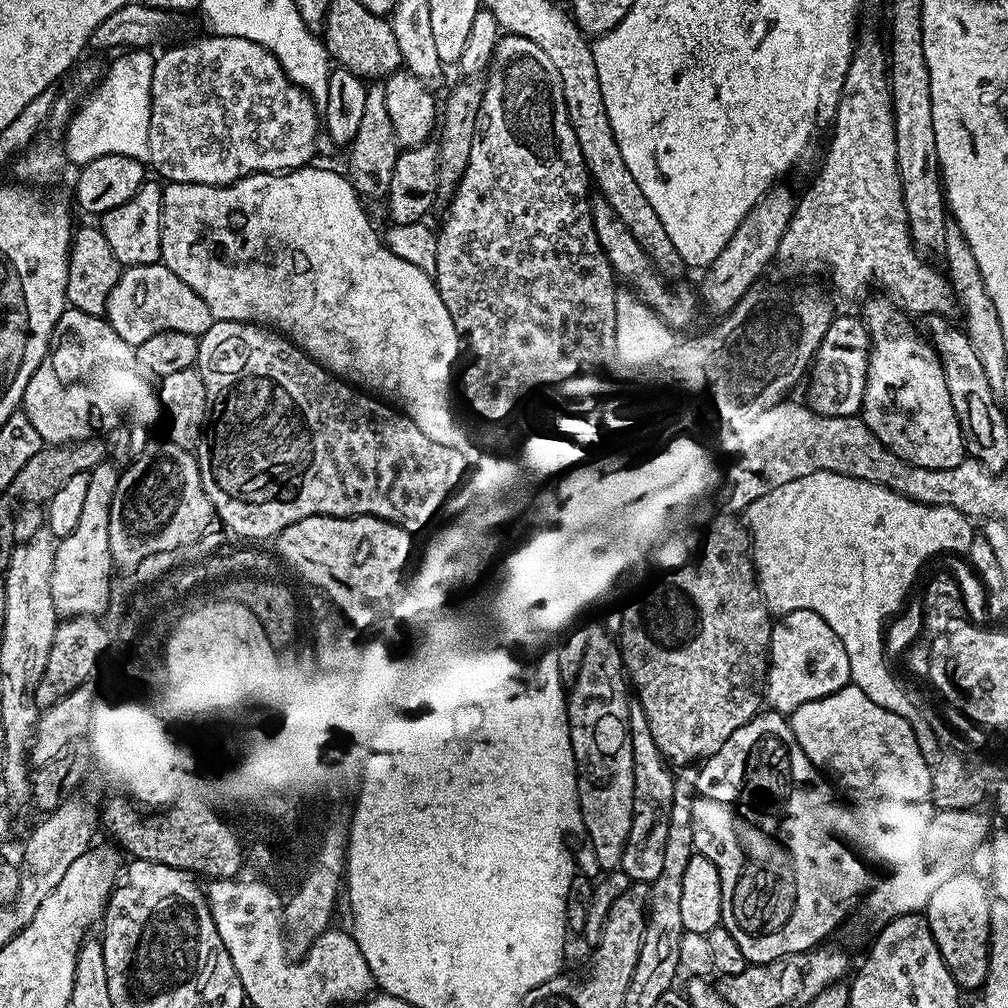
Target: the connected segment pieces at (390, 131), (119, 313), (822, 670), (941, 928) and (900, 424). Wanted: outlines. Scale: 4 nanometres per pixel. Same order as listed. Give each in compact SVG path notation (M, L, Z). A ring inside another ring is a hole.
M383 83L368 84L366 106L358 126L358 134L354 134L351 144L347 145L348 168L346 175L352 181L354 190L365 201L380 201L387 197L390 190L390 177L394 175L394 162L398 155L398 145L394 128L390 126L390 113L386 111L386 94Z
M159 263L133 264L121 271L118 286L110 290L106 319L108 325L118 334L118 338L122 338L122 342L133 346L146 342L146 338L154 338L154 334L163 332L181 332L199 338L206 330L210 330L213 322L210 306L206 306L206 302L198 298L198 294L194 294L194 290L190 290L190 286L182 282L182 278L178 278L178 274L174 274L169 268Z
M814 610L785 612L773 623L772 641L768 647L768 678L764 685L764 700L771 711L791 714L806 702L834 694L838 689L844 688L851 678L850 658L846 658L846 650L838 634L834 634L832 627L818 614L814 614Z
M961 870L957 876L945 875L928 903L926 919L932 937L961 989L979 989L988 973L991 905L989 885L967 870Z
M877 294L873 300L865 299L862 319L871 340L868 354L868 377L864 401L860 407L865 426L903 460L927 468L949 468L958 466L966 459L964 435L950 402L950 390L946 390L946 376L935 349L927 339L920 340L918 333L908 325L909 317L897 308L891 300Z

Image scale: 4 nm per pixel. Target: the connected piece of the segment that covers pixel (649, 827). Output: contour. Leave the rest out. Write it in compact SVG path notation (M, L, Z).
M638 702L629 703L628 725L634 758L634 810L630 822L630 834L626 838L626 850L622 850L619 871L625 872L629 881L651 885L652 880L658 878L658 874L662 874L662 861L666 855L666 830L670 826L670 806L674 798L674 772L658 750L654 734L650 734L650 722L646 722L646 714Z

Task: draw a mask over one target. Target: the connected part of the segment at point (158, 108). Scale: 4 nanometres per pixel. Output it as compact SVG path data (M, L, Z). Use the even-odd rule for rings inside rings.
M207 34L201 40L192 40L189 44L180 44L160 57L155 57L152 70L152 109L150 110L150 154L148 160L156 167L155 175L173 184L232 184L254 172L287 172L294 168L305 167L316 152L316 131L322 128L318 119L318 108L304 89L293 84L292 79L282 70L278 58L270 54L258 42L250 42L237 36L218 36Z

